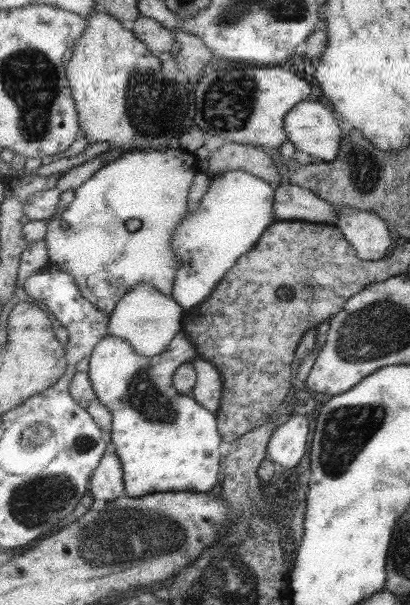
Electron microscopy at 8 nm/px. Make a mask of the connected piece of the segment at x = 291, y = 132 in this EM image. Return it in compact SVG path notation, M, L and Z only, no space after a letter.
M299 101L283 117L283 130L296 151L311 158L330 162L338 154L341 142L335 113L314 101Z

